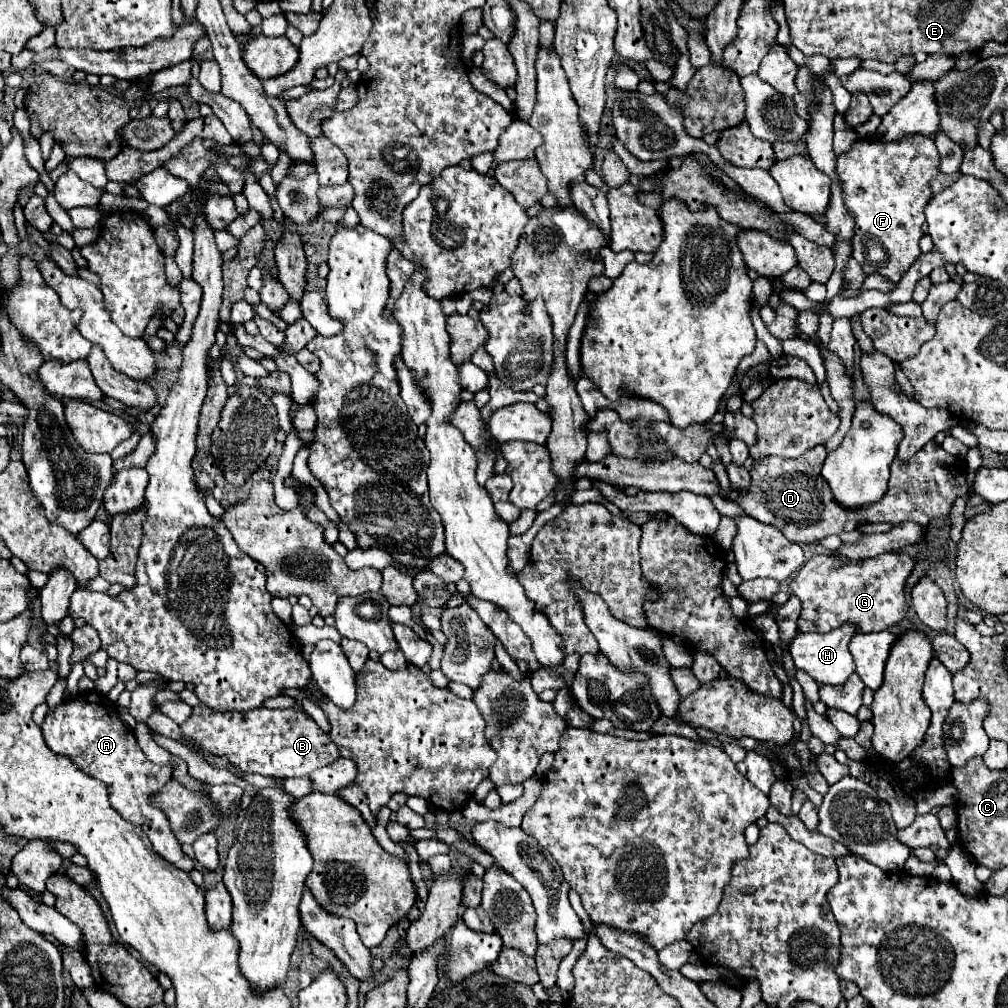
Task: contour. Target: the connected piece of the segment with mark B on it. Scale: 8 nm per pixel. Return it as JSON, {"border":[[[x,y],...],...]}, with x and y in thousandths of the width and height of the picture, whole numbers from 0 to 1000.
{"border":[[[204,697],[192,701],[190,711],[179,719],[181,739],[192,747],[224,751],[236,767],[256,767],[270,771],[302,771],[312,763],[331,757],[337,749],[329,733],[313,715],[294,703],[250,703],[250,705],[214,705]]]}

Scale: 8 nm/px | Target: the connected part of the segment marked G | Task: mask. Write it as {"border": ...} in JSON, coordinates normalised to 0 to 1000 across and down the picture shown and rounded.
{"border":[[[881,549],[857,557],[833,557],[821,551],[806,553],[784,576],[786,590],[796,596],[792,626],[821,628],[837,618],[847,618],[849,628],[863,628],[891,620],[901,608],[897,584],[907,559],[899,549]]]}

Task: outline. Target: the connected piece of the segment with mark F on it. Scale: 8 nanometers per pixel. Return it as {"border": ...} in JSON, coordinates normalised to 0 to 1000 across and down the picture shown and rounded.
{"border":[[[899,136],[889,142],[875,142],[869,138],[855,138],[849,140],[847,146],[831,156],[831,174],[835,180],[837,199],[841,205],[841,211],[847,215],[847,249],[845,255],[853,261],[855,269],[859,273],[873,271],[883,281],[891,281],[893,273],[901,269],[901,265],[913,255],[911,239],[917,233],[917,205],[923,195],[921,182],[931,174],[933,156],[929,150],[929,144],[923,136]]]}

